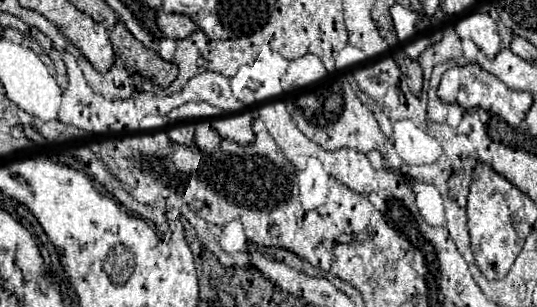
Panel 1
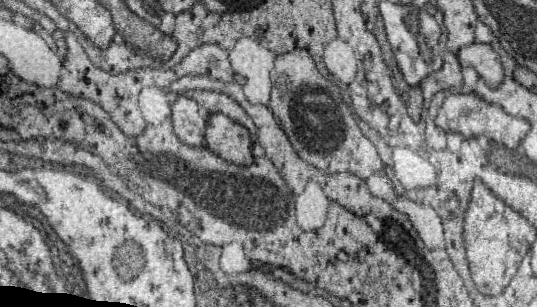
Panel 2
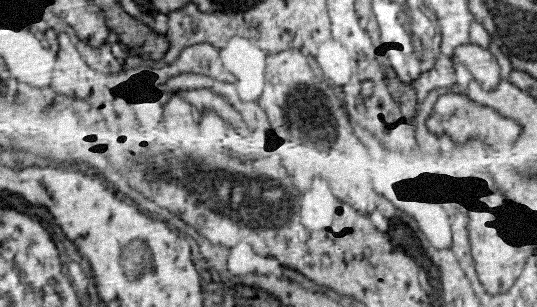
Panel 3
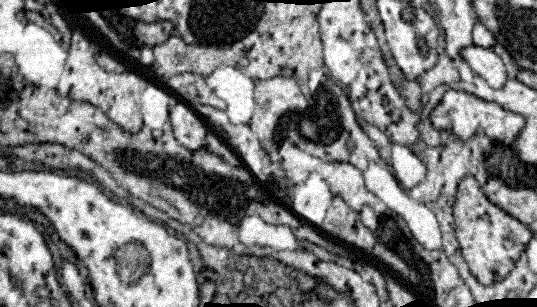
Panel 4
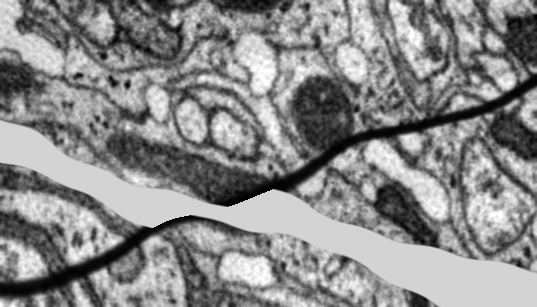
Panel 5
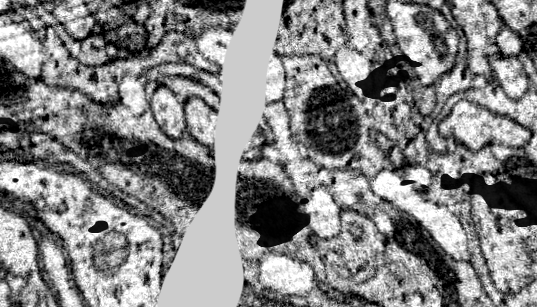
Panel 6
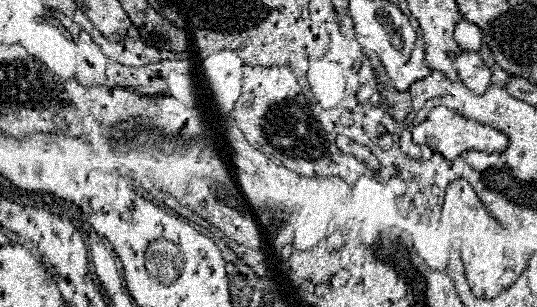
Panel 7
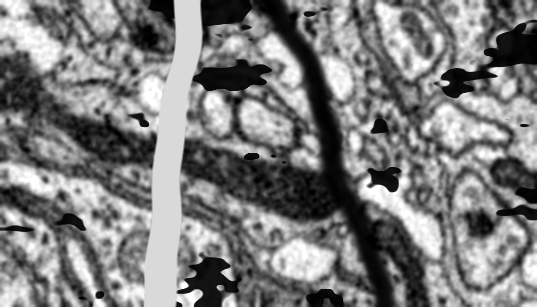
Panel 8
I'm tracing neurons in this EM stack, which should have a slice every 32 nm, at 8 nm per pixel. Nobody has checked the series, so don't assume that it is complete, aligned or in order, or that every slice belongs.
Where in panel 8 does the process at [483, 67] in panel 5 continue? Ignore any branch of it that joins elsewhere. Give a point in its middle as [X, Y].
[501, 82]

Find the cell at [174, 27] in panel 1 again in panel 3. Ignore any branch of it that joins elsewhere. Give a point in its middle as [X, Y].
[166, 1]

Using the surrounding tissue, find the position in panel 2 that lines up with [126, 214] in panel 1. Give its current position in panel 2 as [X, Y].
[135, 213]

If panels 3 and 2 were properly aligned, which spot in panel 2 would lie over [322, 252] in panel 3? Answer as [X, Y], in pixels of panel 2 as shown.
[315, 252]

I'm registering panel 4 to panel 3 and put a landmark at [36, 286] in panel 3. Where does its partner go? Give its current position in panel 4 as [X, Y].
[28, 293]

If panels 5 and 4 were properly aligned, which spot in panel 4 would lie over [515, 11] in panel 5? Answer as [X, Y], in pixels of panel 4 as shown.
[507, 3]

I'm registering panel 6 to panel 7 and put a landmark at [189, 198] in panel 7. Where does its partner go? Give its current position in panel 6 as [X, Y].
[148, 195]

